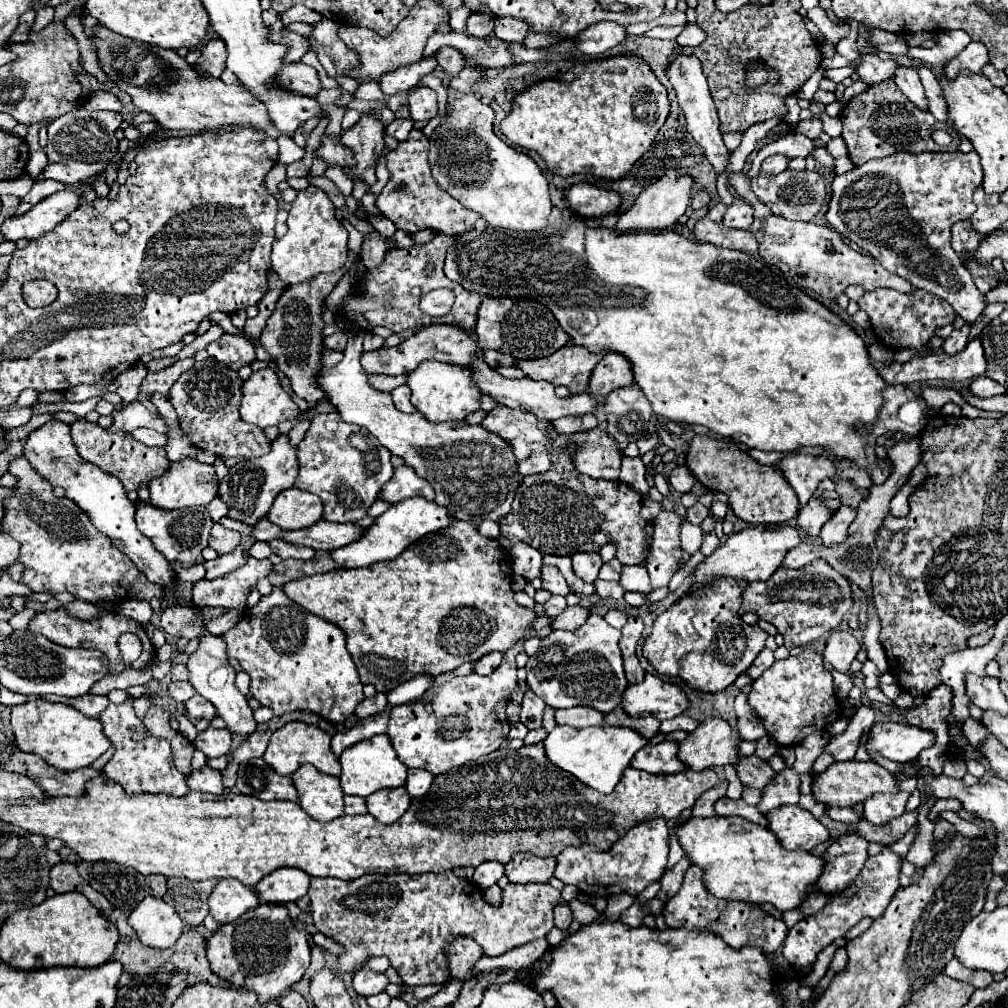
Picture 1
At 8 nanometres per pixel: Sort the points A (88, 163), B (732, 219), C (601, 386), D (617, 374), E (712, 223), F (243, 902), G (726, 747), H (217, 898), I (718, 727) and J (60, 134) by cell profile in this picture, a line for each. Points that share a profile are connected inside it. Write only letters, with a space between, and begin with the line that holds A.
A J
B
C D
E
F H
G I

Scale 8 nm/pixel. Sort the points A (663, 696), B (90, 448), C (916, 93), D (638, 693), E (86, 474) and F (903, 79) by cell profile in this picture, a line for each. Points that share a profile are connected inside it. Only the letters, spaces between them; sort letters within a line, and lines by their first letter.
A D
B
C F
E

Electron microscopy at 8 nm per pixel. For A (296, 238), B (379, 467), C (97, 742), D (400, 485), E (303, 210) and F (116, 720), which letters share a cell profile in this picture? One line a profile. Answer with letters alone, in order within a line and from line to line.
A E
B
C
D
F

